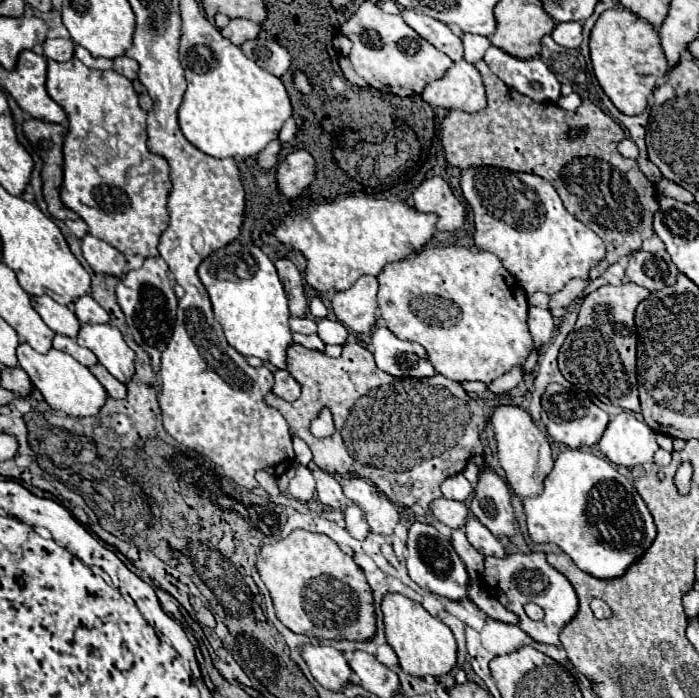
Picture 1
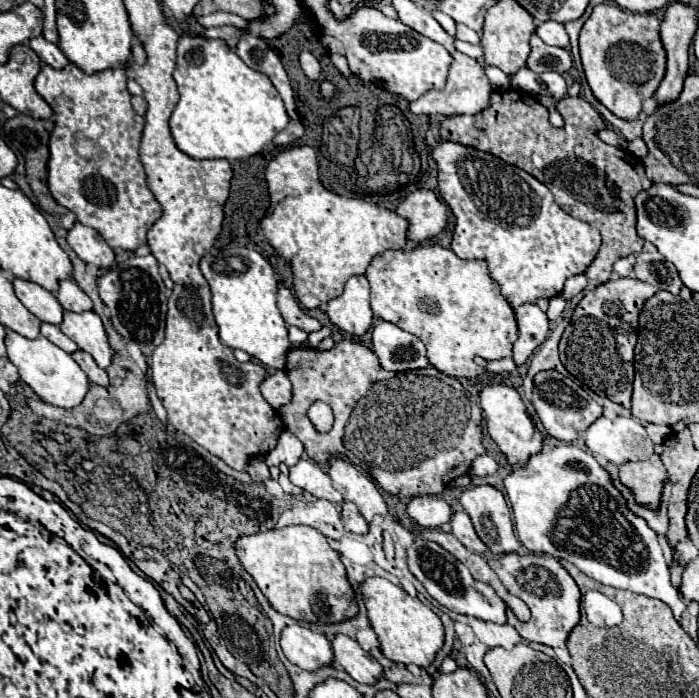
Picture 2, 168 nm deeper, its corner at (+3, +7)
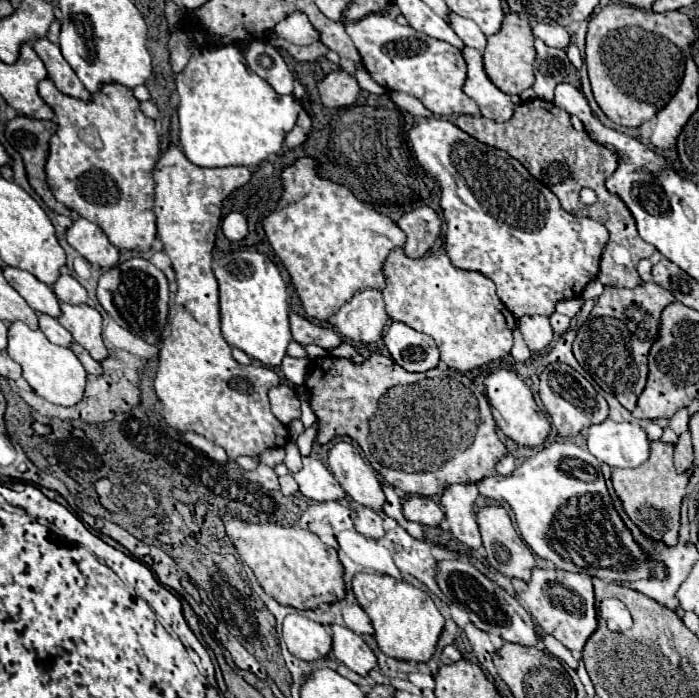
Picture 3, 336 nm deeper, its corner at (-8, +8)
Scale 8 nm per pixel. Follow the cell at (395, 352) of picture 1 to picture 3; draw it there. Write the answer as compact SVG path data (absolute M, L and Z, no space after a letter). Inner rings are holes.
M393 322L383 340L391 358L407 372L427 372L439 364L435 342L403 322Z

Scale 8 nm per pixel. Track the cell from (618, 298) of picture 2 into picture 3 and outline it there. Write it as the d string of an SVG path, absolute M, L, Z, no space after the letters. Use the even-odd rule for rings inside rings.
M643 282L635 288L611 288L607 286L597 298L595 308L577 332L573 342L573 354L581 368L607 392L633 410L647 380L647 354L657 338L659 314L675 298L671 292L655 282Z

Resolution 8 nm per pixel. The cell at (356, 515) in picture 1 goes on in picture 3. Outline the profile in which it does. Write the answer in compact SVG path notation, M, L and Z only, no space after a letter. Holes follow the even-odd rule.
M357 506L355 528L357 528L357 532L361 532L363 536L369 536L369 538L381 538L385 534L383 518L367 506Z

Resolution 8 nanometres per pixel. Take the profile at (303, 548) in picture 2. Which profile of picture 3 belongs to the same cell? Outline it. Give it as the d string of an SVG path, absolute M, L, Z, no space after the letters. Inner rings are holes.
M223 516L223 520L241 560L253 570L263 590L279 604L297 610L315 610L321 604L333 604L345 598L345 570L337 558L337 550L323 544L311 530L277 524L247 524L231 516Z

